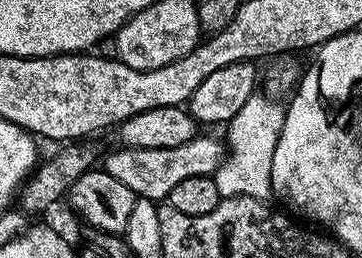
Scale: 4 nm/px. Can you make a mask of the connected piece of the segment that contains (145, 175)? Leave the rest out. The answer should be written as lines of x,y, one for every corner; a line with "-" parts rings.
196,137
187,143
178,143
175,147
164,149
140,149
139,147
123,147
114,151
107,157
104,170
120,185
128,185
135,197
165,200
176,189
179,181
188,177
204,177
213,175
224,158
224,143
221,138
202,139

